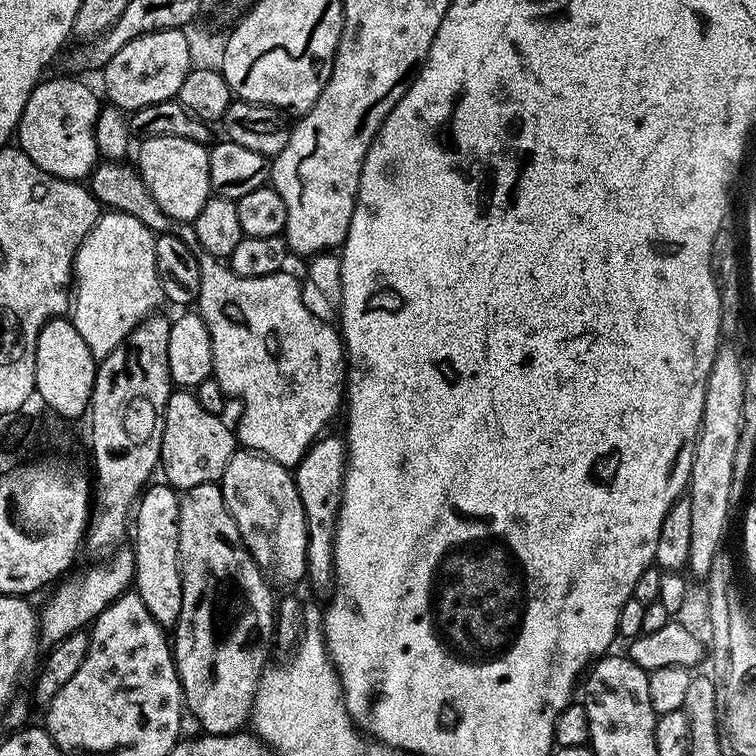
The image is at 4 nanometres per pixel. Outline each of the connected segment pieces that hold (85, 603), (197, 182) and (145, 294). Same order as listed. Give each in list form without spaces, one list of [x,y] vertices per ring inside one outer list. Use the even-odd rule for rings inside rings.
[[[124,551],[109,555],[104,562],[108,564],[101,568],[88,568],[81,576],[76,576],[73,580],[65,579],[59,585],[61,588],[49,598],[44,612],[42,608],[38,616],[40,635],[45,641],[65,640],[71,632],[79,632],[85,626],[91,625],[101,612],[105,612],[117,598],[133,587],[136,579],[136,558],[131,551]]]
[[[149,136],[141,139],[138,152],[139,148],[138,171],[154,202],[158,202],[160,209],[174,222],[195,222],[198,214],[202,214],[202,206],[206,206],[206,202],[213,195],[208,148],[193,140],[169,136]]]
[[[108,210],[81,242],[74,265],[70,319],[94,357],[110,355],[162,304],[156,269],[156,238],[157,233],[138,222],[138,218],[125,212]]]

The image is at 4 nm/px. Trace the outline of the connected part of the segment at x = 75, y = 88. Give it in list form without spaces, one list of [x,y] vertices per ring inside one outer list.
[[[47,80],[37,84],[26,102],[18,129],[19,147],[50,175],[83,181],[98,163],[96,121],[102,111],[101,97],[76,80]]]

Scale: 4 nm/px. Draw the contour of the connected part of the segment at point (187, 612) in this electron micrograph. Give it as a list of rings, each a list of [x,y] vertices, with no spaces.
[[[219,483],[203,484],[193,488],[183,489],[180,496],[180,509],[178,510],[178,554],[180,555],[180,577],[182,578],[182,614],[174,626],[174,659],[176,673],[180,675],[180,686],[184,693],[184,703],[187,711],[196,715],[196,720],[201,724],[205,733],[213,736],[226,736],[241,731],[249,723],[252,714],[252,704],[256,700],[256,691],[260,686],[260,680],[269,667],[268,647],[274,644],[276,630],[277,597],[272,597],[274,588],[266,579],[260,567],[254,562],[254,558],[246,550],[242,538],[238,534],[238,526],[234,518],[228,513],[228,507],[224,501],[224,495]]]

